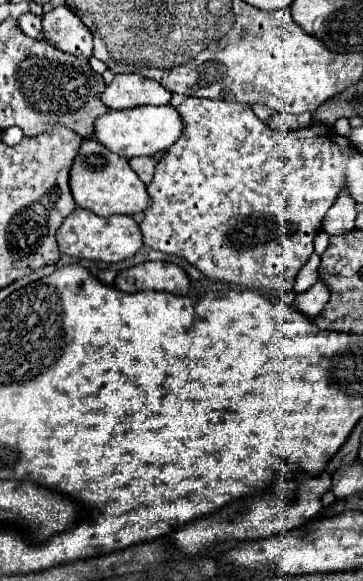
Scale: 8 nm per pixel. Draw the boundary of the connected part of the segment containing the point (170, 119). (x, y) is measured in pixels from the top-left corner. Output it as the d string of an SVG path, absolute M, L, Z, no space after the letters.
M142 105L134 109L124 111L108 111L106 115L98 117L94 123L94 137L98 143L102 143L106 149L114 151L120 157L136 157L136 155L154 155L158 151L164 151L178 139L182 133L182 119L178 111L170 105Z

